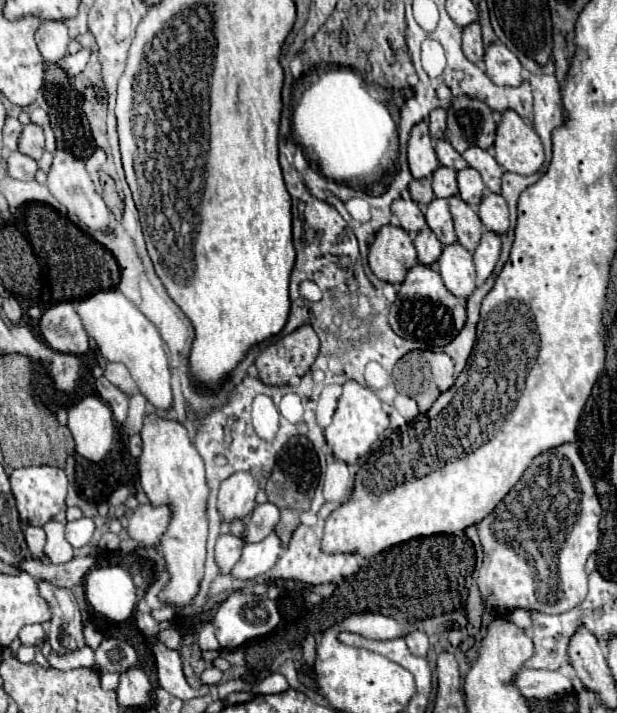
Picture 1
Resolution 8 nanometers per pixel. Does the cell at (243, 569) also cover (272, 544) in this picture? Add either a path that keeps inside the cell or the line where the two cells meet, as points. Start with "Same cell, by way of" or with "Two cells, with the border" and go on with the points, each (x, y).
Same cell, by way of (257, 561)

